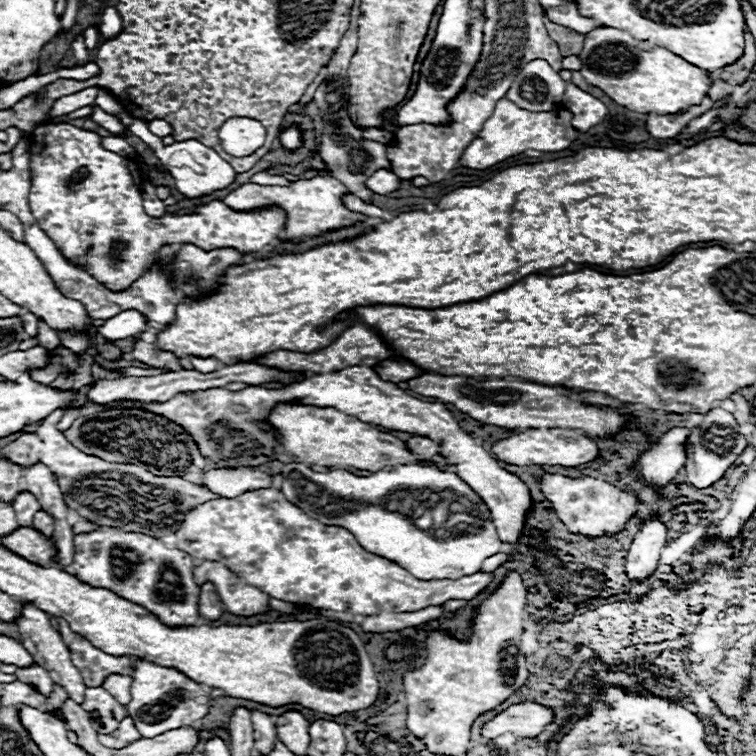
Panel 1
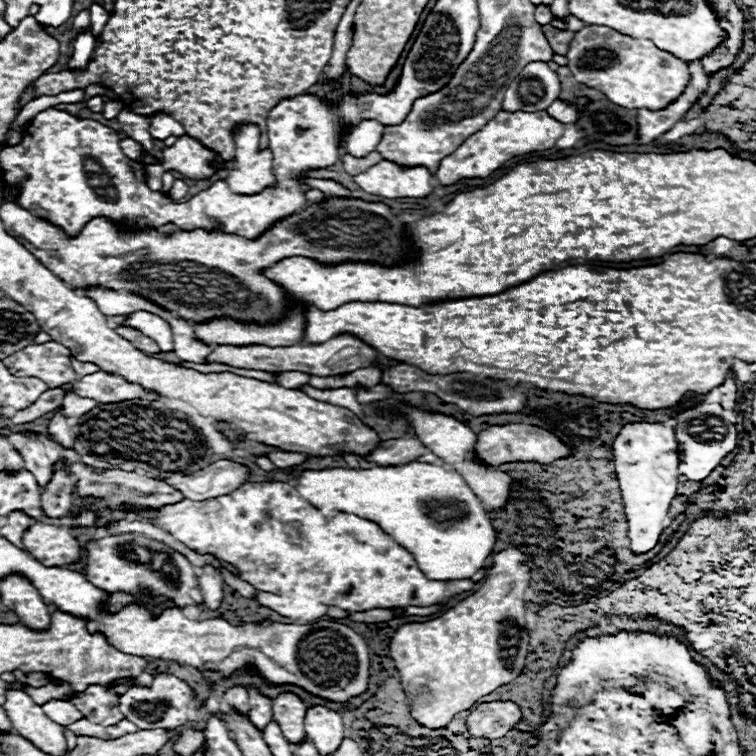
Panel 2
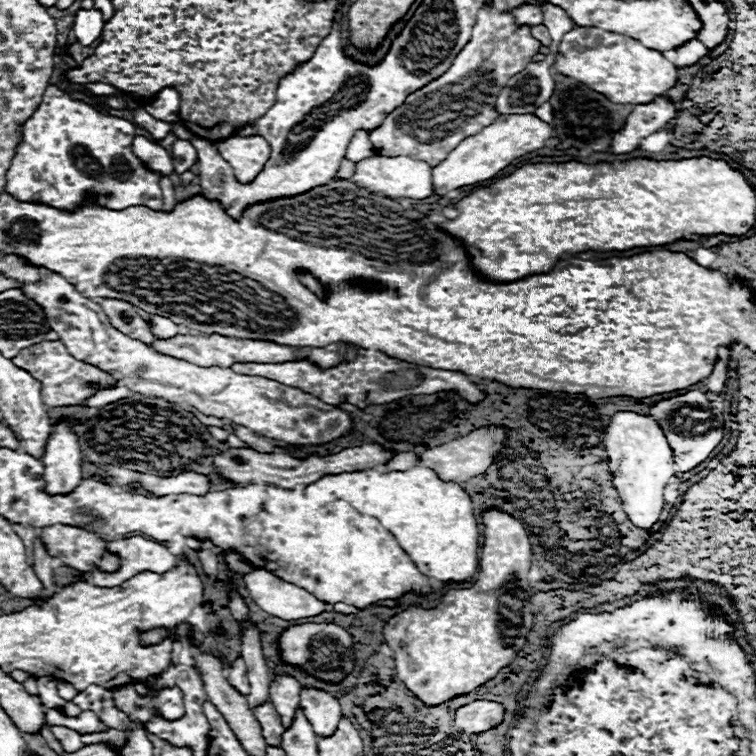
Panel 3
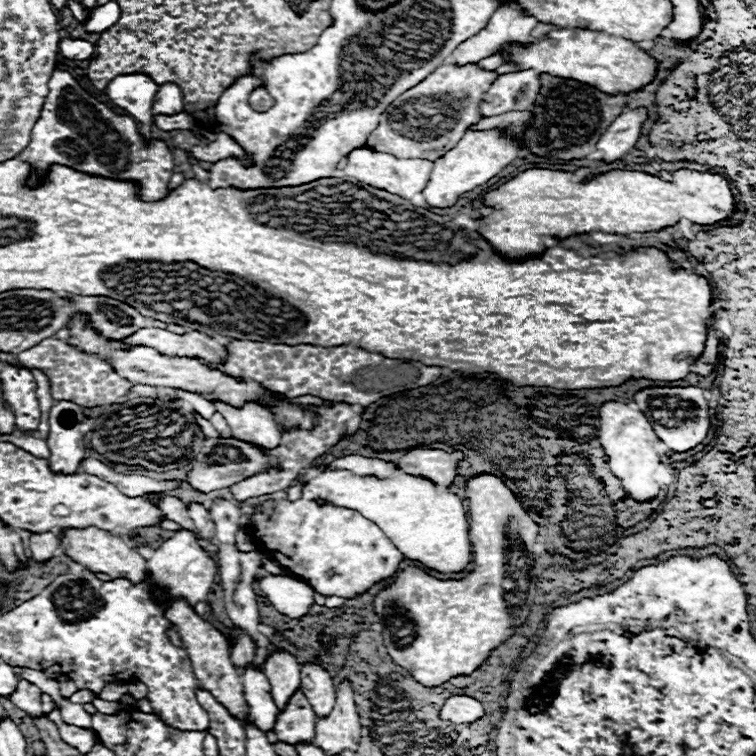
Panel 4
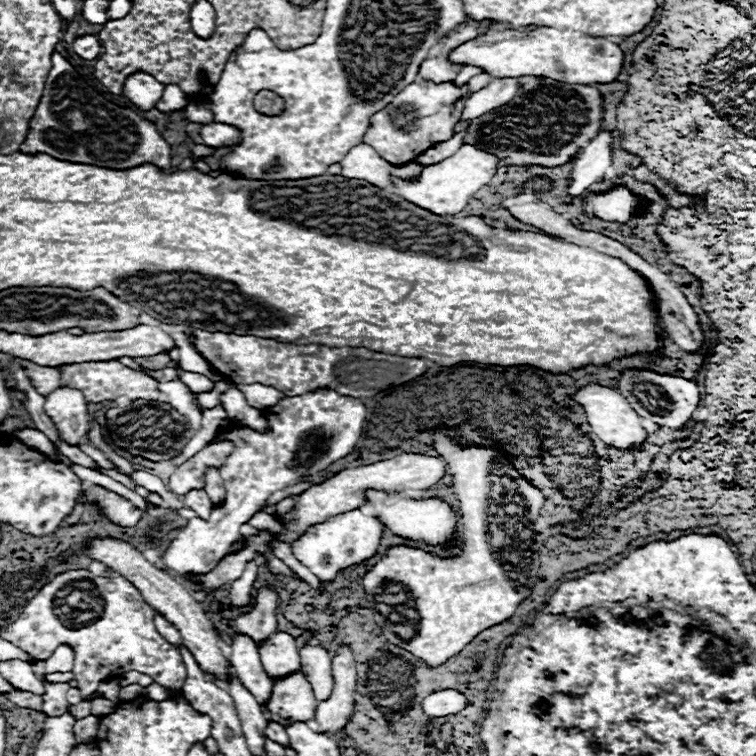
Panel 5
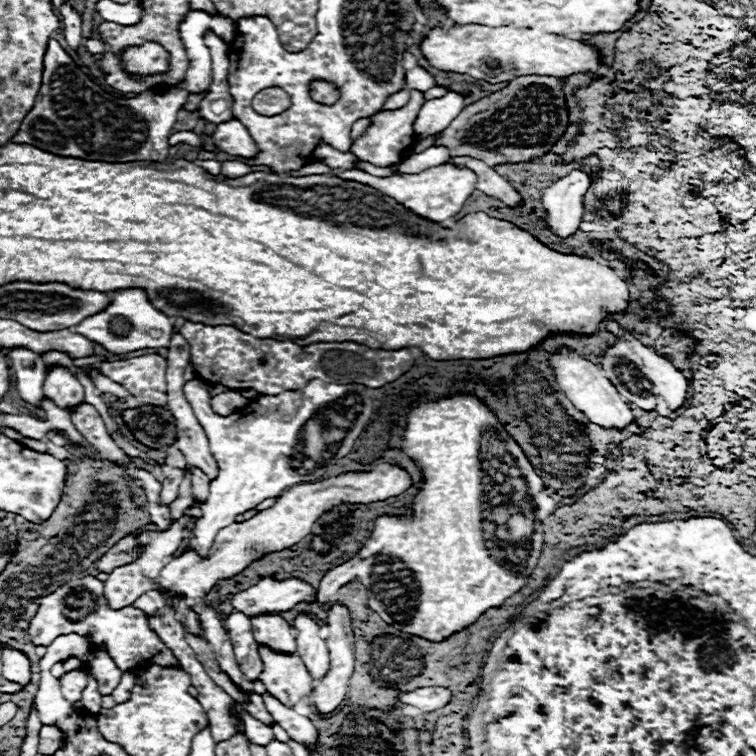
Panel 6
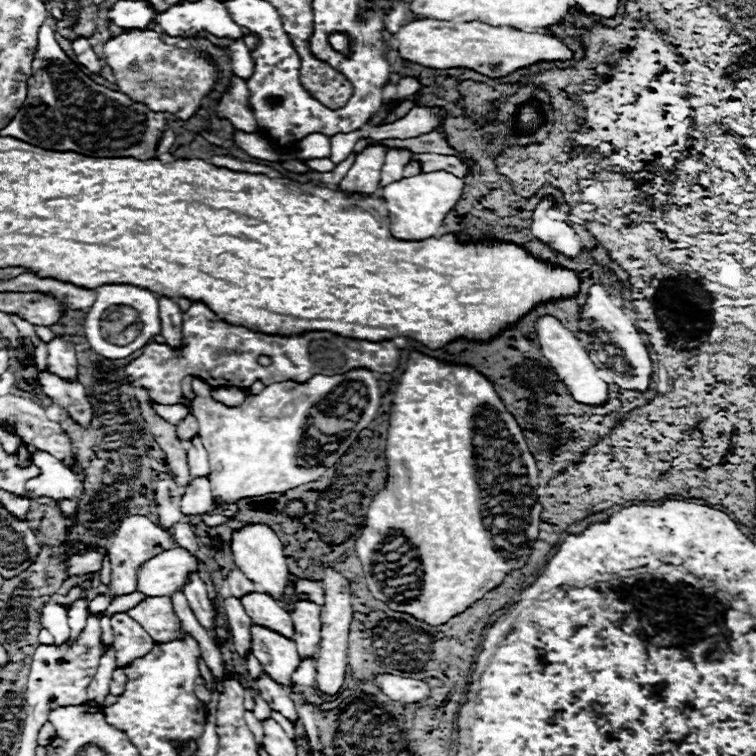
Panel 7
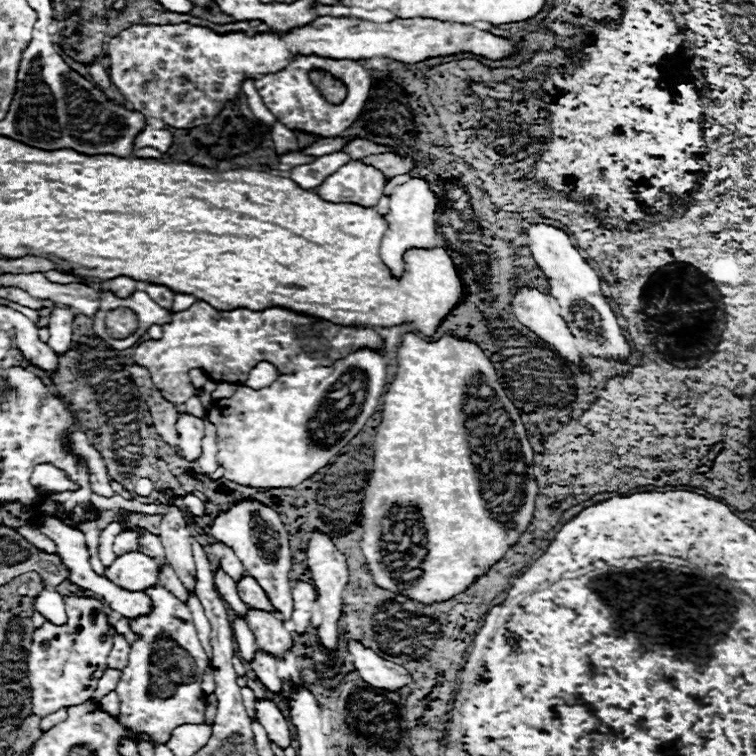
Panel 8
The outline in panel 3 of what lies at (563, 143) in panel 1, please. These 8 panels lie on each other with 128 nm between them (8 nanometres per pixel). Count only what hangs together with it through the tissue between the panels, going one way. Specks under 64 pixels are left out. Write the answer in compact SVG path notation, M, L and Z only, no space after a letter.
M500 114L490 126L482 128L478 134L468 136L462 140L446 160L442 160L432 170L432 184L434 192L440 196L446 196L448 190L456 190L460 186L476 184L482 180L488 180L496 176L502 168L506 168L514 158L524 156L528 152L544 148L546 140L554 136L554 128L534 114Z

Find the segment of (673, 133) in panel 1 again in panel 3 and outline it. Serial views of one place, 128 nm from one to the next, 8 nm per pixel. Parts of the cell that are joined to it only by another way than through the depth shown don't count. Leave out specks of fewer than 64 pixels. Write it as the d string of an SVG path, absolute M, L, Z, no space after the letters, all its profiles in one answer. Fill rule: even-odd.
M696 38L696 40L692 40L690 44L686 44L686 46L678 48L678 50L664 52L664 56L666 56L670 62L674 62L676 66L686 68L686 66L698 64L704 56L708 56L708 50L706 50L706 48L702 46L702 42ZM656 100L654 104L636 106L634 112L630 112L630 120L626 122L626 128L622 128L618 136L614 136L614 144L610 152L624 154L636 150L644 138L664 128L676 116L676 112L678 112L676 106L668 100Z

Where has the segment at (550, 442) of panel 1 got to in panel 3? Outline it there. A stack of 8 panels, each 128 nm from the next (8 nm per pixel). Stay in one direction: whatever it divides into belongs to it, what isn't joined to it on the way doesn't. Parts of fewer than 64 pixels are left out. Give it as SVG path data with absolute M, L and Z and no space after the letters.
M486 426L486 428L478 428L474 432L470 432L464 438L452 440L448 444L442 444L438 448L430 448L424 454L420 454L420 464L426 464L428 468L434 468L442 480L458 480L458 482L466 482L482 472L486 472L490 468L490 464L498 458L498 454L502 452L502 448L508 446L508 436L506 430L500 426Z

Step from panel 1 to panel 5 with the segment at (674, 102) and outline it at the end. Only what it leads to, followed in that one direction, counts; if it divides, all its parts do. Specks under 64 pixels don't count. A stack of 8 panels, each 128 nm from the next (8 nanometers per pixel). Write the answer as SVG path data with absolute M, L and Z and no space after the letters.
M542 26L532 32L490 32L486 36L462 44L450 54L450 60L454 60L456 64L480 66L486 70L486 74L492 76L546 76L558 82L592 86L610 84L618 80L624 66L624 50L606 38Z

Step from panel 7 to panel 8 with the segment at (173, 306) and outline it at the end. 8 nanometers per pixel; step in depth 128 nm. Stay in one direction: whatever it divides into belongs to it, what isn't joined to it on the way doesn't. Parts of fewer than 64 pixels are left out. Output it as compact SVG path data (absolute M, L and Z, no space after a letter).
M138 284L138 288L144 288L144 292L150 294L150 298L154 298L162 308L172 310L172 302L174 302L174 292L170 292L166 286L156 286L156 284Z

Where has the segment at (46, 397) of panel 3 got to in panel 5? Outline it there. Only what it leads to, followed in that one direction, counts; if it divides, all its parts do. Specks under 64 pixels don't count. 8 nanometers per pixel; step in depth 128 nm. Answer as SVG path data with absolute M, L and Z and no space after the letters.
M112 360L112 362L82 362L82 364L62 364L60 366L60 386L76 388L84 394L86 402L104 402L126 396L130 400L160 400L162 394L156 390L156 380L142 372L134 372L128 366Z

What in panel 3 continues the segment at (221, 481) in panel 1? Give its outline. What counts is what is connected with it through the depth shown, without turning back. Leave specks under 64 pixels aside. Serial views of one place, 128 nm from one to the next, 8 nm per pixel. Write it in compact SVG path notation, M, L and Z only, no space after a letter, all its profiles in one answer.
M186 472L172 478L162 478L158 486L152 486L150 492L156 496L168 496L168 494L196 494L204 496L210 490L210 478L196 472Z

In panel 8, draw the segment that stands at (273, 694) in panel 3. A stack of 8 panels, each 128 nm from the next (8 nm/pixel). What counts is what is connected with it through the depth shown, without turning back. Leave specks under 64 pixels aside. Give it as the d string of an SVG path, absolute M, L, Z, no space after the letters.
M244 576L238 582L238 596L244 600L244 604L248 604L250 608L256 610L264 610L264 612L274 612L274 606L270 602L270 598L266 596L266 592L258 586L258 582L252 576Z

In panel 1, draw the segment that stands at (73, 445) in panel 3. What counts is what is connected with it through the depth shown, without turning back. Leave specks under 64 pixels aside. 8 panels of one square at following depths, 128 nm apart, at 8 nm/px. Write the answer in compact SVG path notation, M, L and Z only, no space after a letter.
M40 510L40 512L34 516L32 528L36 528L38 532L42 532L46 538L50 538L50 536L52 536L52 528L54 528L54 520L52 520L46 512Z

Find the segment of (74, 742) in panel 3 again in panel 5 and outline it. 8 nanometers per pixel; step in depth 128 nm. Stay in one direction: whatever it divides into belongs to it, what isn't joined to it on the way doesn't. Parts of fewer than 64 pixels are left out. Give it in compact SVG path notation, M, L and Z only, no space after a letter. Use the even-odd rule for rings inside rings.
M38 677L43 682L45 693L42 696L42 710L46 716L55 717L67 711L68 701L67 691L70 689L68 683L49 684L44 681L44 677ZM88 716L88 718L80 720L80 722L76 722L74 724L74 740L76 740L76 744L94 742L96 728L98 728L98 718L96 716Z

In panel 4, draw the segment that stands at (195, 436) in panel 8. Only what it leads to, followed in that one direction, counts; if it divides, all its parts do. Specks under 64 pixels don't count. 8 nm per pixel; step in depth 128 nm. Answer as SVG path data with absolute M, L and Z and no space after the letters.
M190 502L188 504L188 514L194 520L194 526L196 526L200 538L206 540L206 542L212 542L212 538L214 538L214 522L208 516L208 512L202 508L202 504L200 502Z

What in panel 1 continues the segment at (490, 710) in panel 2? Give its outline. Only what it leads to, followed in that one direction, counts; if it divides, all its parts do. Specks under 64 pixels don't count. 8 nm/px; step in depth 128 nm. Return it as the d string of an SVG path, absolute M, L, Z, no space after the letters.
M522 702L500 712L496 718L482 726L482 736L496 738L500 734L512 732L520 738L536 738L548 724L554 722L554 710L536 704Z

